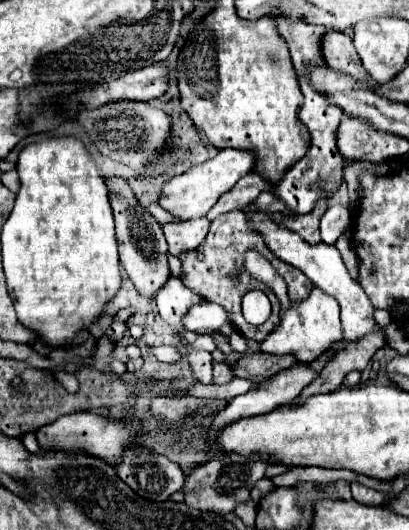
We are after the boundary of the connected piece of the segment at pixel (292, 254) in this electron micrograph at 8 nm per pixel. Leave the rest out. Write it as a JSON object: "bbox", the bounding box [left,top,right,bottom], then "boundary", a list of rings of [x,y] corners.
{"bbox":[248,208,384,356],"boundary":[[[252,208],[248,210],[248,218],[250,218],[254,230],[258,230],[258,232],[264,236],[264,242],[272,248],[272,252],[274,252],[280,260],[284,260],[284,262],[300,268],[300,270],[312,280],[314,286],[318,286],[318,288],[320,288],[322,292],[326,292],[328,296],[336,298],[338,304],[340,304],[342,338],[340,338],[330,350],[326,350],[326,354],[328,354],[328,356],[334,356],[334,354],[336,354],[340,348],[344,348],[348,342],[356,342],[358,338],[362,338],[362,336],[366,336],[366,334],[372,334],[372,332],[382,332],[382,334],[384,334],[384,328],[374,320],[374,310],[376,310],[376,308],[372,306],[370,298],[364,294],[362,286],[360,286],[354,278],[350,278],[350,274],[348,274],[348,270],[346,270],[346,266],[344,266],[344,262],[342,262],[340,252],[336,250],[336,246],[328,246],[328,244],[308,246],[300,236],[296,236],[296,234],[290,232],[290,230],[286,230],[284,226],[276,226],[268,216],[270,216],[270,214],[266,214],[266,212],[258,212],[258,210],[252,210]]]}

